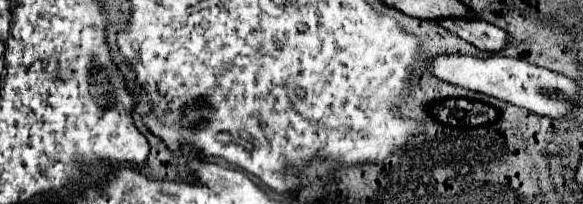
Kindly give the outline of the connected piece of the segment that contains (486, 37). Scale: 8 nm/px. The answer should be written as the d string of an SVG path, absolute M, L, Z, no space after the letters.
M440 18L438 24L486 52L502 50L508 44L508 34L502 28L478 18Z

